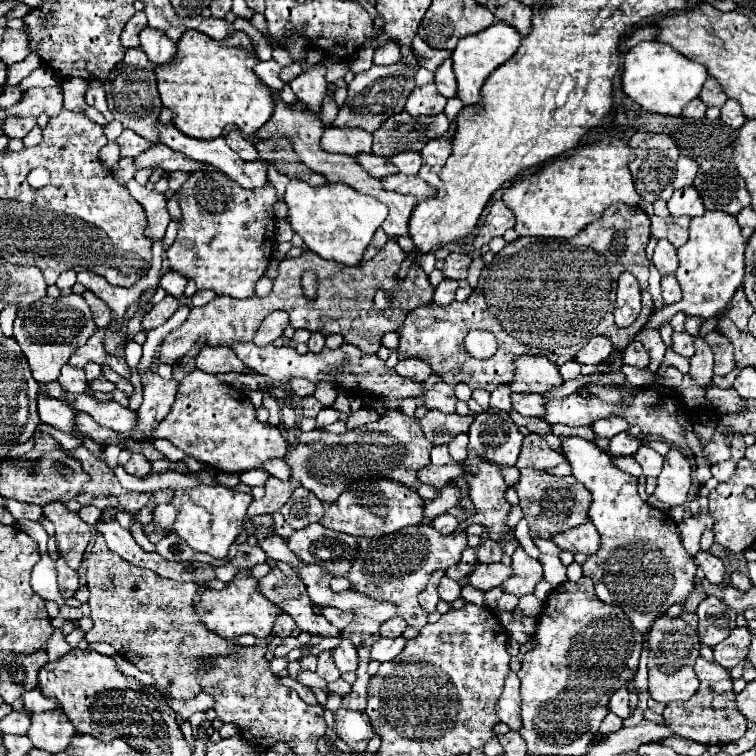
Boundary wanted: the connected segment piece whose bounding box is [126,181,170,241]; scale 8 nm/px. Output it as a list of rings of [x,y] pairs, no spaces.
[[[130,181],[128,185],[128,191],[130,195],[144,207],[146,211],[146,219],[148,219],[148,225],[144,229],[144,235],[150,239],[150,241],[162,241],[164,233],[166,233],[166,227],[170,223],[170,215],[166,211],[166,197],[154,189],[148,189],[148,187],[142,187],[140,183],[136,181]]]

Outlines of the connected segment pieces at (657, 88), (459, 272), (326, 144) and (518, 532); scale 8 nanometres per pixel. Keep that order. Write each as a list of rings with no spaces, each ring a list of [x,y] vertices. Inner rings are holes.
[[[642,41],[636,47],[632,47],[624,55],[622,67],[624,93],[642,109],[660,115],[680,115],[688,101],[698,97],[704,79],[708,79],[708,73],[702,65],[686,61],[686,57],[676,53],[670,45],[658,41]]]
[[[450,253],[446,259],[444,259],[444,275],[448,279],[466,279],[466,271],[470,267],[472,259],[470,255],[464,255],[464,253]]]
[[[326,127],[320,145],[328,153],[342,153],[342,155],[370,153],[370,149],[372,149],[372,135],[364,133],[360,129],[352,131],[352,129]]]
[[[522,518],[514,528],[514,534],[524,551],[532,558],[538,559],[541,552],[530,536],[530,530],[525,518]]]

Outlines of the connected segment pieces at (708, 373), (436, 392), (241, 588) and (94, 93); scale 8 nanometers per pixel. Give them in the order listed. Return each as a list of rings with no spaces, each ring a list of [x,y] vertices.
[[[694,337],[694,345],[696,345],[696,353],[690,359],[688,375],[694,379],[694,383],[698,387],[708,389],[710,381],[714,377],[714,373],[712,373],[712,349],[708,349],[708,345],[704,345],[702,337]]]
[[[234,341],[232,351],[236,353],[236,357],[250,367],[252,371],[270,377],[272,381],[288,381],[292,377],[304,377],[312,383],[320,383],[320,381],[330,381],[334,385],[338,385],[340,389],[346,391],[366,391],[368,395],[380,397],[380,399],[406,399],[406,398],[422,398],[423,406],[419,407],[415,416],[421,419],[428,409],[438,409],[442,413],[456,413],[456,395],[454,395],[454,386],[446,385],[444,382],[438,382],[430,391],[422,391],[420,383],[410,381],[400,377],[394,369],[386,369],[384,361],[380,361],[376,355],[366,355],[360,353],[360,349],[344,343],[340,349],[332,351],[332,349],[324,349],[322,353],[314,355],[314,353],[306,353],[306,355],[298,355],[296,349],[292,347],[274,347],[274,345],[266,345],[266,347],[258,347],[252,341]]]
[[[246,569],[238,573],[226,589],[222,591],[210,591],[206,589],[200,597],[200,603],[196,607],[196,613],[204,627],[224,639],[234,639],[238,635],[250,633],[254,637],[268,637],[272,633],[272,625],[276,617],[282,613],[280,607],[270,603],[260,591],[258,591],[258,579],[252,577],[252,571]]]
[[[90,81],[90,87],[86,91],[86,103],[96,107],[106,117],[106,121],[112,121],[112,113],[106,107],[106,95],[104,95],[104,87],[100,81]]]

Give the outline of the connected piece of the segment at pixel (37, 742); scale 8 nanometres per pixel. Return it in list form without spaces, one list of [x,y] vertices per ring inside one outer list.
[[[44,711],[32,715],[32,725],[28,737],[32,739],[36,749],[44,749],[50,753],[60,753],[70,745],[76,729],[70,719],[60,711]]]

